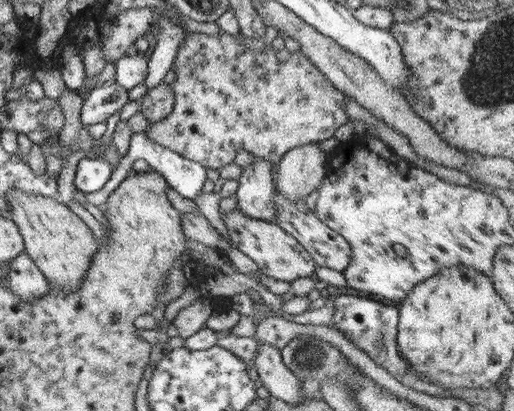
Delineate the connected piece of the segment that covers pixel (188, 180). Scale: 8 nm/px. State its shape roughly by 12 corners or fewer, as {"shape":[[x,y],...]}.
{"shape":[[140,131],[102,189],[83,193],[102,205],[126,178],[144,161],[176,193],[191,200],[207,179],[203,165],[186,159]]}

